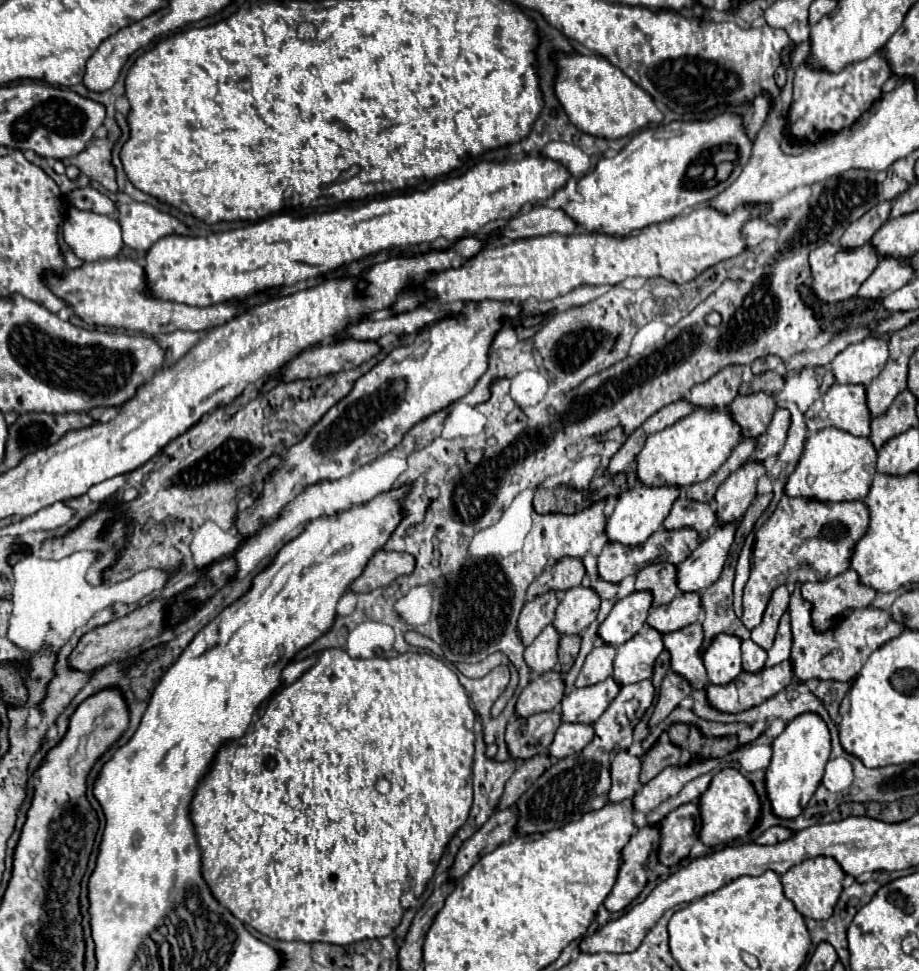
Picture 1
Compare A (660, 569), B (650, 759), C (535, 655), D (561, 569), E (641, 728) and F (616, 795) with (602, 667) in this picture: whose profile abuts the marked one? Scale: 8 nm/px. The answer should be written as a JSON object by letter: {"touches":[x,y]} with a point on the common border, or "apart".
{"A":"apart","B":"apart","C":"apart","D":"apart","E":"apart","F":"apart"}

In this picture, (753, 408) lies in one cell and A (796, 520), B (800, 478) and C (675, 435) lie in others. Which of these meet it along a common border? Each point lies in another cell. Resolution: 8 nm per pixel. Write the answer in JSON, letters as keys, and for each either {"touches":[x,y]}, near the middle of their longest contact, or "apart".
{"A":"apart","B":"apart","C":{"touches":[736,421]}}

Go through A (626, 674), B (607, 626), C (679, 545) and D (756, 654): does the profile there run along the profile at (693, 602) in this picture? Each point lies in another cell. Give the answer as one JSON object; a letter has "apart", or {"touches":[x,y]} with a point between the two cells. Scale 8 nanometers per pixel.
{"A":{"touches":[654,628]},"B":{"touches":[648,614]},"C":"apart","D":"apart"}

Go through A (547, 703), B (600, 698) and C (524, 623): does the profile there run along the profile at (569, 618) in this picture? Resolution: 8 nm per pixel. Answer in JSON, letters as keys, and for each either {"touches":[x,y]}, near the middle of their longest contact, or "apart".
{"A":"apart","B":"apart","C":{"touches":[555,609]}}

